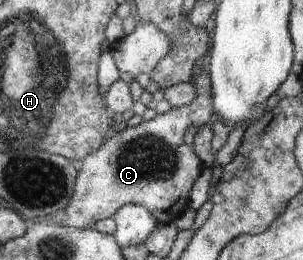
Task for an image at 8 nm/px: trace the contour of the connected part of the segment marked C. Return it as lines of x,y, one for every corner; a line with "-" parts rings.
205,66
201,68
202,71
197,67
194,69
193,85
197,87
197,97
190,106
172,108
151,121
126,128
82,160
72,198
64,211
55,217
54,223
82,230
112,218
127,204
146,209
161,225
169,225
180,217
189,205
192,187
204,169
193,147
184,142
184,135
190,125
198,128
213,117
210,79

